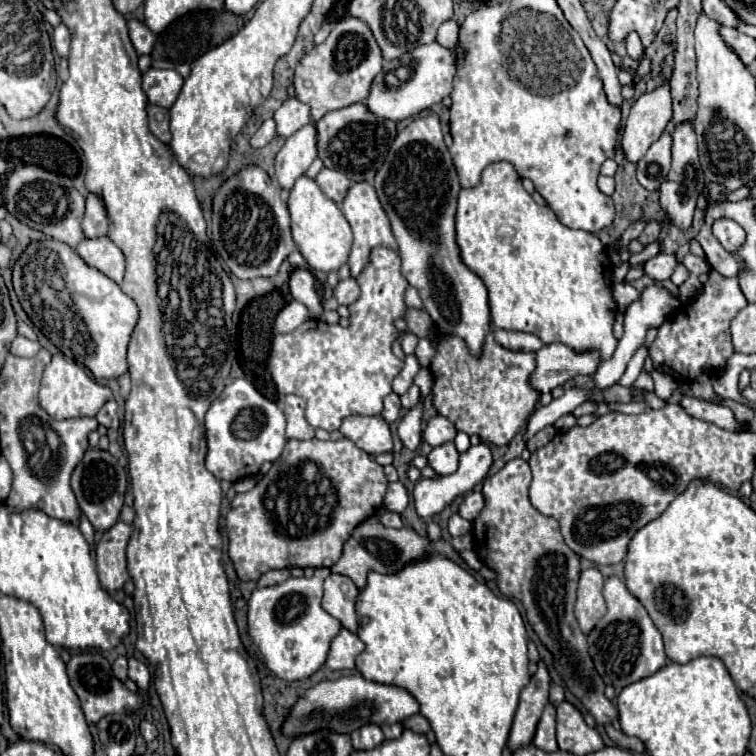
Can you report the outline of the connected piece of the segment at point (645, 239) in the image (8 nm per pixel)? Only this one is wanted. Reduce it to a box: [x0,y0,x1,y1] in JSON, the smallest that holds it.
[639,220,663,244]

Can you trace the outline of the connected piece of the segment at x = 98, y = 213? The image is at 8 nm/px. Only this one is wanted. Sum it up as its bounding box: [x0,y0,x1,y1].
[81,194,109,238]

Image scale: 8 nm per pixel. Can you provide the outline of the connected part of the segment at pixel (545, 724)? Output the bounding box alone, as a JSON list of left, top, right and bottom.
[533,704,557,752]

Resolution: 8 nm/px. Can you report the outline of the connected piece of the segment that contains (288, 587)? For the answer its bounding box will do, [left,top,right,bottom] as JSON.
[247,568,341,680]

